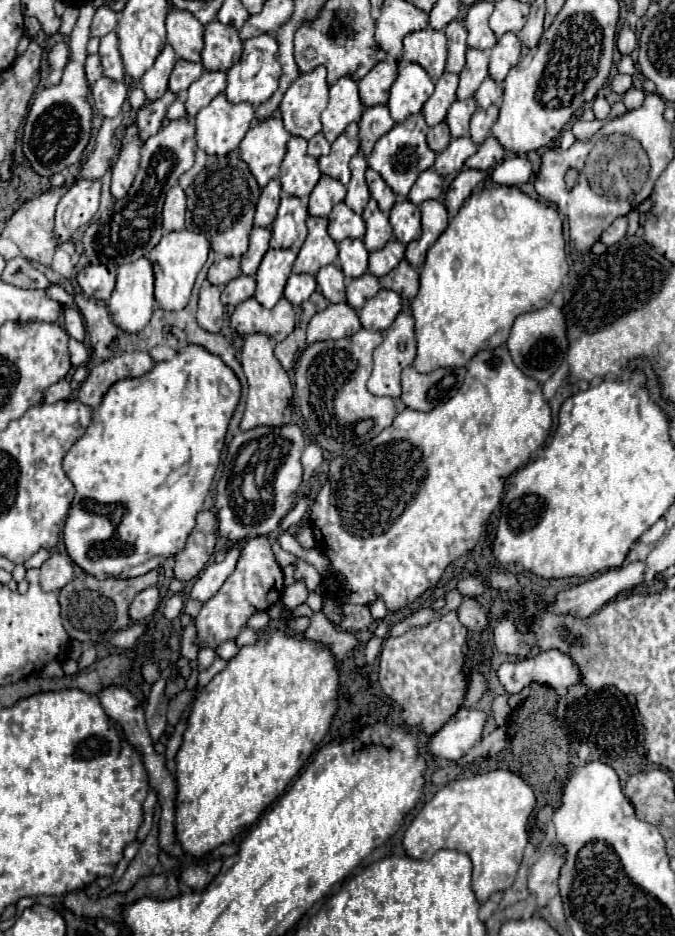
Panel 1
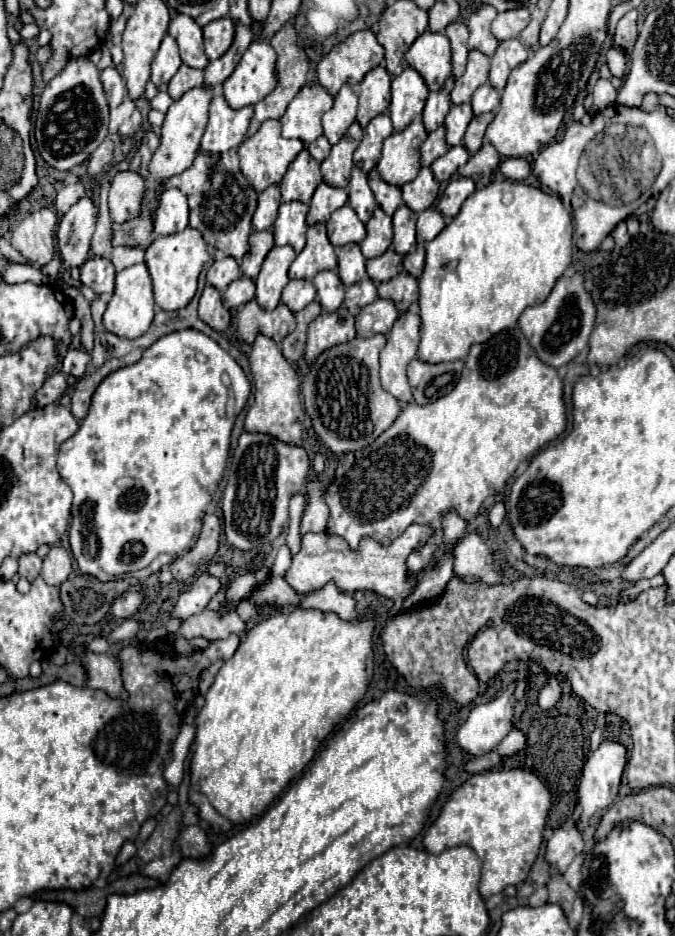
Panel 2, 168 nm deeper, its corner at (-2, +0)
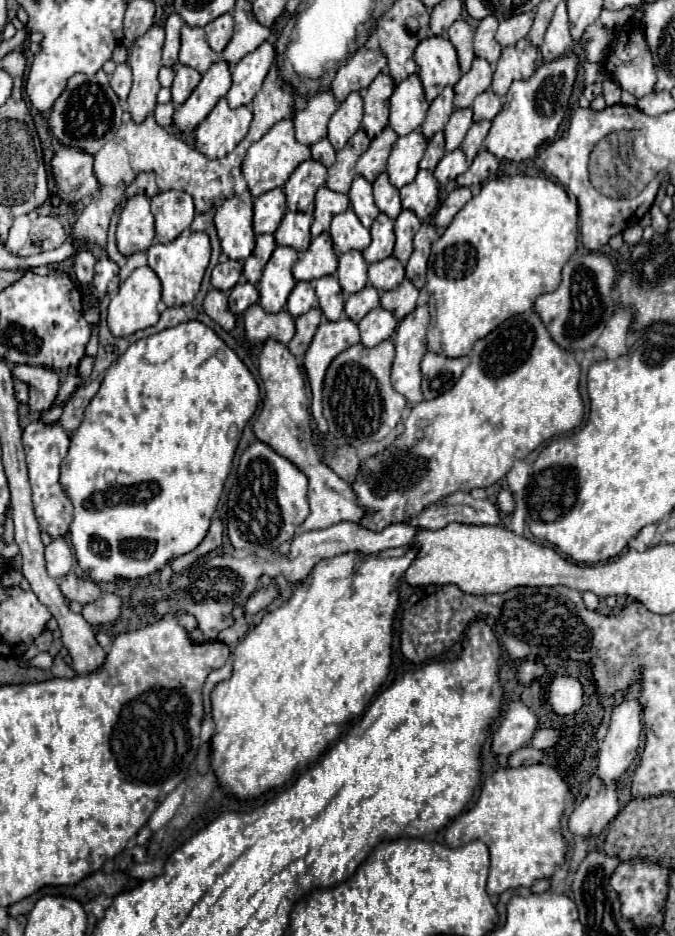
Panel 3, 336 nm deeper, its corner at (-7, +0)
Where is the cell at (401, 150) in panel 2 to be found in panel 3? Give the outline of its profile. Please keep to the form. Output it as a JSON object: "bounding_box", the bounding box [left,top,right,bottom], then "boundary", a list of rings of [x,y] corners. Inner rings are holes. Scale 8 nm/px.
{"bounding_box":[387,130,427,188],"boundary":[[[421,130],[397,138],[387,162],[387,174],[393,186],[403,188],[405,184],[413,182],[413,178],[419,172],[419,160],[423,158],[425,148],[427,148],[427,138],[423,136]]]}

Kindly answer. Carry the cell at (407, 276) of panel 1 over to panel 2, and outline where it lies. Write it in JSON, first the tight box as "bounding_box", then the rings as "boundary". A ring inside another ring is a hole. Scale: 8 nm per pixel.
{"bounding_box":[378,272,418,312],"boundary":[[[408,272],[398,274],[396,278],[382,282],[378,286],[378,296],[392,300],[398,308],[398,312],[406,312],[412,302],[418,300],[418,282]]]}

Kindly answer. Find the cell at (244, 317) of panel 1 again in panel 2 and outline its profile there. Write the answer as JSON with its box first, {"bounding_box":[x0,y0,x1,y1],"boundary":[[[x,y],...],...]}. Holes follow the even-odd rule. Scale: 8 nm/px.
{"bounding_box":[238,300,296,344],"boundary":[[[256,300],[238,308],[238,334],[246,344],[252,344],[258,334],[264,334],[276,342],[282,342],[296,326],[294,314],[286,304],[276,310],[262,310]]]}

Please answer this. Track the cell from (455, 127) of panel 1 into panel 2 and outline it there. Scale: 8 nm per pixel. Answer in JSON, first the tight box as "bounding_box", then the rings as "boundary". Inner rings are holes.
{"bounding_box":[446,104,474,146],"boundary":[[[460,104],[460,106],[452,106],[448,116],[446,116],[446,142],[448,146],[458,146],[462,144],[466,126],[470,124],[470,120],[474,118],[472,114],[472,106],[470,104]]]}

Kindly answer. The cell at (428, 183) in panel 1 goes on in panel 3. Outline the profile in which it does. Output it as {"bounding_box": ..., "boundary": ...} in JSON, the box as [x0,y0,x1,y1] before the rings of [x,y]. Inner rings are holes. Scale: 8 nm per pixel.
{"bounding_box":[401,170,439,220],"boundary":[[[419,170],[417,178],[401,188],[401,204],[421,220],[429,218],[439,204],[439,182],[431,170]]]}

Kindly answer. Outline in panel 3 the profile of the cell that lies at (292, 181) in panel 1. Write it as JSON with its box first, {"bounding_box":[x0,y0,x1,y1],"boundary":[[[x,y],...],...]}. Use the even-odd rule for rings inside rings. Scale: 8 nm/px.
{"bounding_box":[283,160,327,212],"boundary":[[[305,160],[297,166],[297,170],[291,174],[287,184],[283,186],[287,194],[287,206],[289,210],[299,212],[313,212],[313,198],[319,186],[325,186],[327,168],[317,160]]]}

